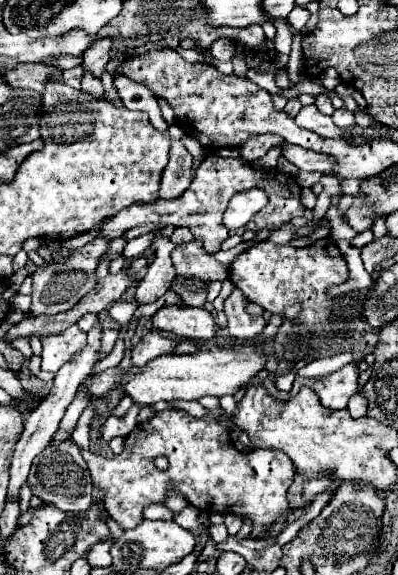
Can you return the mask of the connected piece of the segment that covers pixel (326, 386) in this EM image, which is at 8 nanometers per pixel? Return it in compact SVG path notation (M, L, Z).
M347 364L323 380L309 380L296 375L289 392L278 390L269 378L266 378L263 383L269 394L283 401L289 400L299 392L301 387L307 386L319 396L323 406L331 410L342 410L347 408L349 399L359 390L357 378L359 378L357 368L353 364Z

